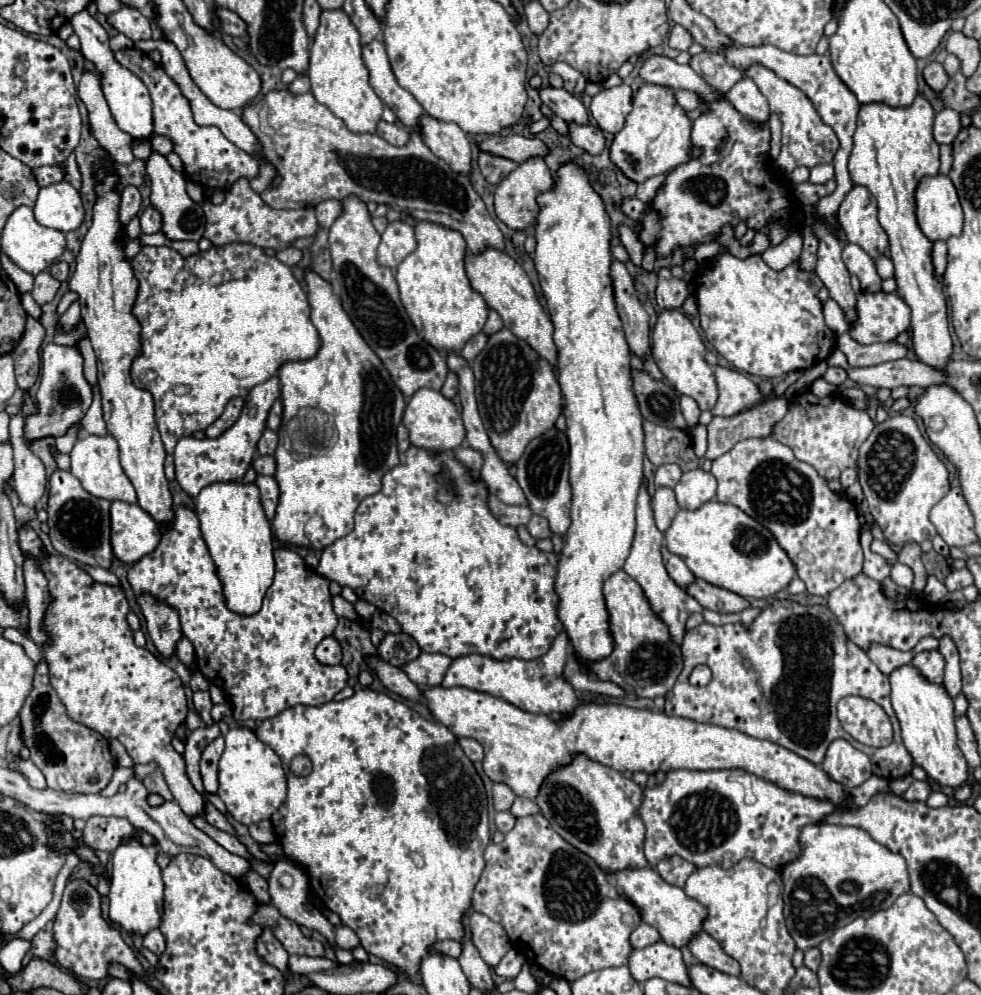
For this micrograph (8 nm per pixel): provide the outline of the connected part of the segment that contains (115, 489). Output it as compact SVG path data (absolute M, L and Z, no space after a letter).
M84 435L78 437L72 453L72 475L80 479L82 487L92 493L94 497L100 499L108 499L108 501L126 501L126 503L136 503L136 491L130 483L130 479L126 477L122 465L120 465L120 457L118 457L118 443L112 435L106 437L96 437L96 435Z

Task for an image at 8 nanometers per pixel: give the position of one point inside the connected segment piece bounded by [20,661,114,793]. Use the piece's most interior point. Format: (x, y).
(73, 758)

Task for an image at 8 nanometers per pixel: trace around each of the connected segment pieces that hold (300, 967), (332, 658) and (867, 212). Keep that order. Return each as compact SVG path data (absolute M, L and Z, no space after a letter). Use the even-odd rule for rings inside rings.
M292 955L290 957L290 961L288 961L288 965L290 965L290 971L292 973L300 973L300 975L306 975L306 973L316 973L316 971L324 971L324 969L334 969L336 965L340 965L340 963L336 963L336 961L330 961L330 959L326 959L326 957L308 957L308 955Z
M324 637L316 647L316 659L326 665L338 665L342 661L342 649L334 637Z
M852 187L838 209L838 221L850 243L862 247L872 259L884 255L888 247L888 235L878 223L876 199L866 187Z

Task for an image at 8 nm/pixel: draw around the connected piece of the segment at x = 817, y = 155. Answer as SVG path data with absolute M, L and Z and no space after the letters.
M754 63L748 69L744 69L744 75L750 77L758 85L760 93L770 103L770 111L776 113L778 119L782 121L782 151L780 151L780 157L772 163L772 167L780 175L790 175L792 169L798 167L798 165L804 165L804 167L810 169L814 165L830 163L834 159L834 153L840 145L838 137L826 123L822 123L822 119L818 117L812 101L798 87L780 79L772 69L768 69L760 63Z

